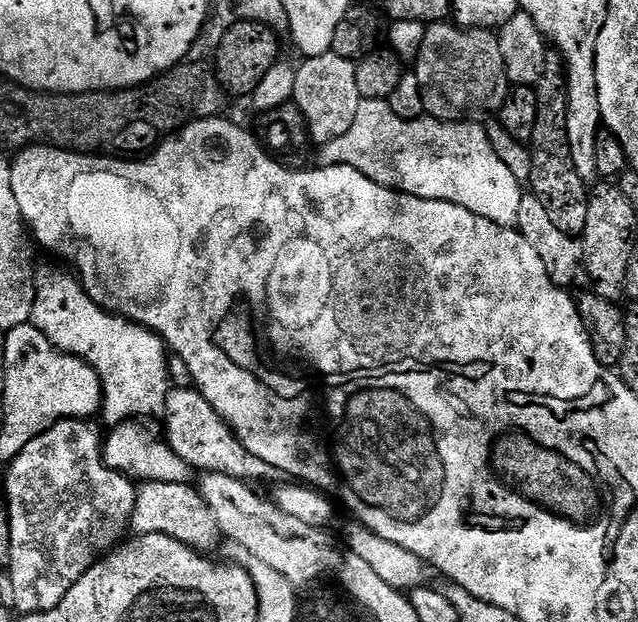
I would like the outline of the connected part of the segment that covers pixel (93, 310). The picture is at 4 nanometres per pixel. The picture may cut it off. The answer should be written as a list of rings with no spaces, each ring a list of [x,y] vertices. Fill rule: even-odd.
[[[46,268],[35,275],[32,323],[53,342],[59,352],[64,352],[67,356],[79,356],[85,364],[96,370],[102,383],[100,416],[107,420],[107,425],[138,422],[143,419],[141,416],[161,417],[165,410],[165,398],[172,389],[170,372],[166,369],[168,349],[162,343],[162,337],[155,332],[149,332],[144,326],[132,323],[131,320],[125,320],[123,316],[105,312],[100,305],[92,302],[81,283],[69,271],[66,272],[53,272]]]

